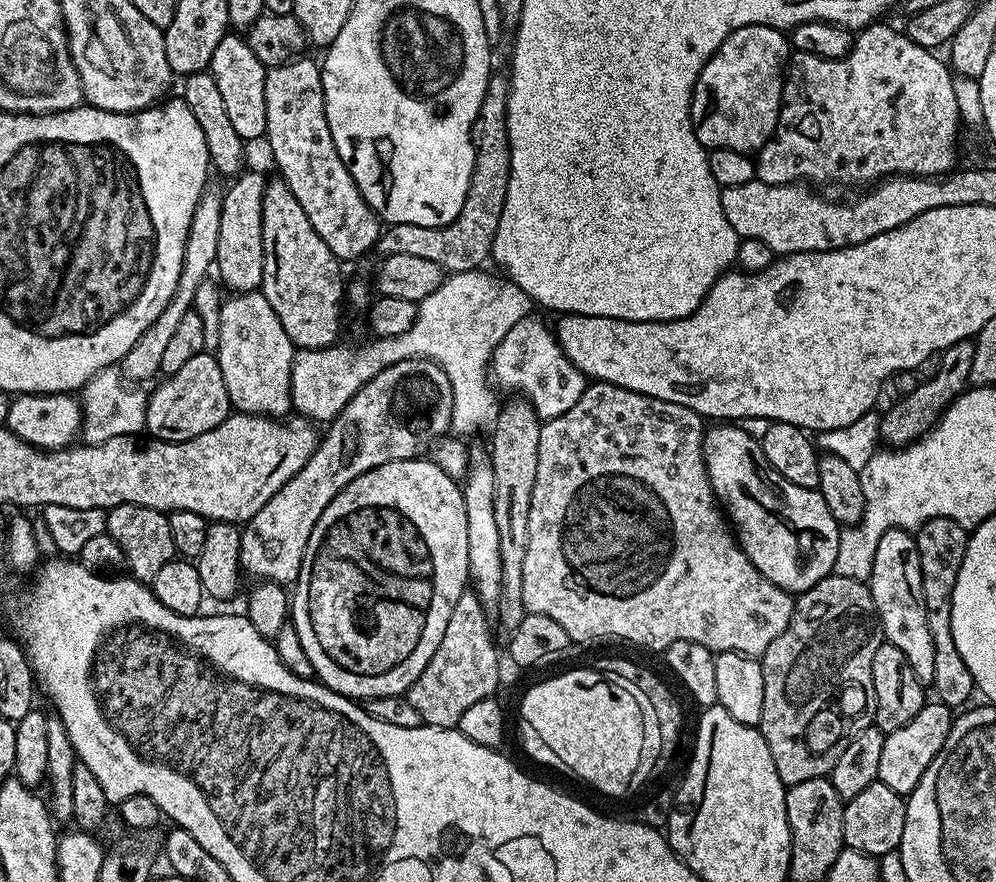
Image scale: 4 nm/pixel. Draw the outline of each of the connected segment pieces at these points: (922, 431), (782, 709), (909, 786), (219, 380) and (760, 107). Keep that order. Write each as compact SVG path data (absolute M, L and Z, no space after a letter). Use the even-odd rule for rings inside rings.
M963 340L946 349L938 360L941 372L937 376L930 377L929 380L921 379L912 392L883 413L879 421L879 439L884 444L888 443L885 444L888 446L907 446L931 432L944 409L951 406L952 401L965 391L969 383L968 375L974 366L975 349L972 340Z
M833 574L795 597L788 625L759 657L762 670L762 714L758 727L774 758L778 778L785 786L828 776L838 758L842 758L842 750L850 746L852 738L862 730L873 727L876 699L870 666L878 643L878 636L875 635L869 585L851 580L849 576Z
M939 702L931 703L920 713L916 712L902 727L891 729L884 738L882 758L878 762L879 783L890 786L890 790L905 798L912 793L914 786L918 786L925 770L933 767L952 729L953 709Z
M199 352L182 370L171 373L147 397L145 429L153 440L186 442L214 430L233 411L215 355Z
M751 24L731 32L718 46L718 50L708 59L706 66L692 87L692 129L696 132L698 142L705 149L729 148L755 154L763 144L772 137L780 117L780 103L784 89L784 74L790 55L790 40L781 29Z

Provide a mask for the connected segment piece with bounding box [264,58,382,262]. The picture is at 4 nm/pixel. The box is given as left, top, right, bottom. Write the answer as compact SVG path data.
M309 58L291 60L277 68L265 71L266 78L266 145L272 151L272 160L276 163L279 179L284 180L290 190L294 190L294 198L302 202L302 210L306 210L306 218L310 218L310 226L318 230L322 242L330 246L330 250L341 262L356 260L364 256L382 236L382 221L362 198L350 170L342 162L338 150L334 146L334 138L330 134L330 126L326 122L324 109L324 87L322 86L321 65Z

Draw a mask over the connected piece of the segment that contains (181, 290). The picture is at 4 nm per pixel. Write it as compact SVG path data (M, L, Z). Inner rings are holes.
M205 187L204 193L200 195L198 206L194 210L194 218L190 222L190 230L186 238L184 247L184 257L180 263L180 273L178 274L178 284L170 302L154 318L154 322L138 338L138 342L122 361L122 369L132 380L148 380L152 375L160 372L160 363L162 362L162 350L166 350L170 337L174 335L174 329L178 327L178 322L182 322L183 315L193 311L196 302L196 292L204 287L209 279L208 271L213 271L216 262L216 251L218 250L218 226L222 226L222 202L224 201L221 189Z

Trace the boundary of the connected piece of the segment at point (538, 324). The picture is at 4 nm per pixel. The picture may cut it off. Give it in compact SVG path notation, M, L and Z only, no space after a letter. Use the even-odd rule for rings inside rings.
M536 314L522 318L512 326L502 342L496 346L489 359L489 375L506 390L523 391L536 416L541 421L552 420L555 416L566 414L586 387L585 373L580 372L564 357L556 333L551 327L546 328Z

